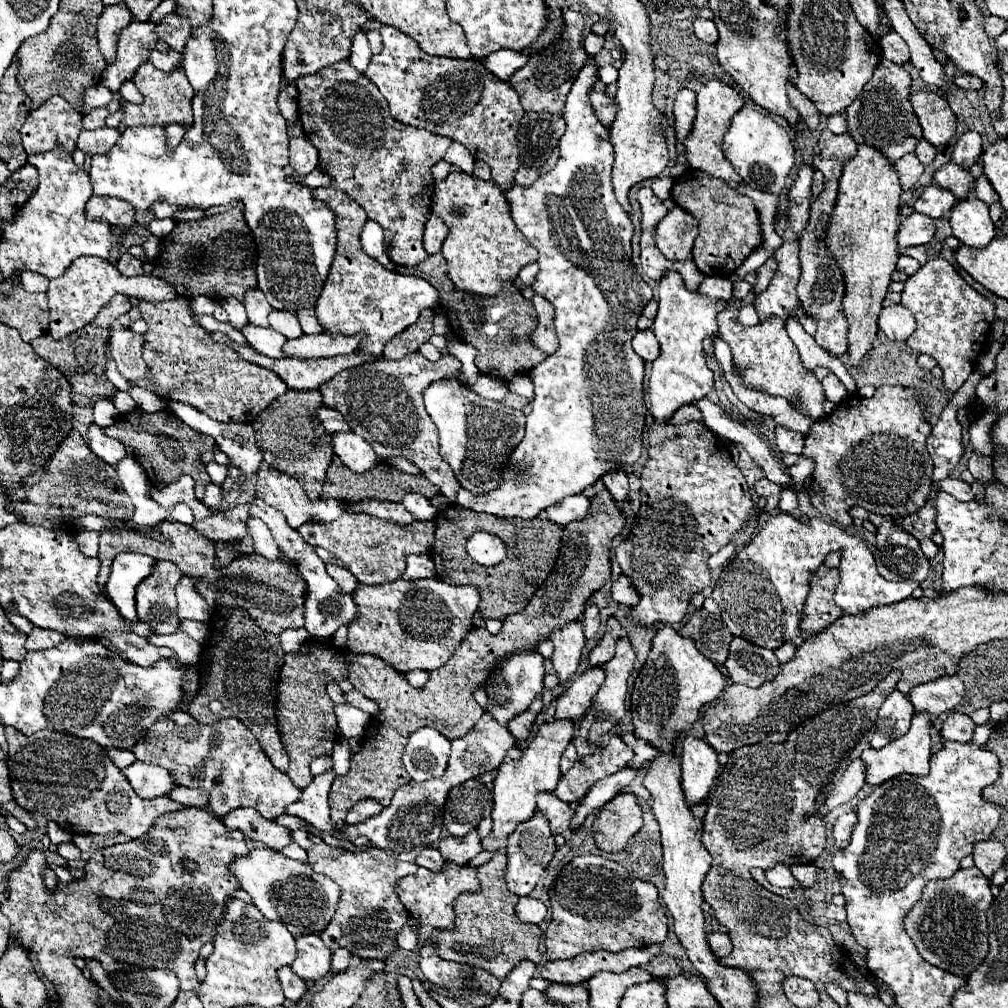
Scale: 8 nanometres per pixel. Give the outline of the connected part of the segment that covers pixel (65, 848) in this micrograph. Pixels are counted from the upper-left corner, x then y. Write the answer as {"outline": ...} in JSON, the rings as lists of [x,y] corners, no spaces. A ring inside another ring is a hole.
{"outline":[[[65,842],[65,844],[59,844],[57,852],[65,858],[65,860],[81,860],[81,850],[73,844],[73,842]]]}

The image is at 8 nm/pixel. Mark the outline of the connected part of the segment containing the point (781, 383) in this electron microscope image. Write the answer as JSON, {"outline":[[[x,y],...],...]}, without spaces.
{"outline":[[[729,300],[723,304],[723,310],[717,314],[719,330],[717,334],[729,344],[733,352],[735,362],[735,374],[743,380],[745,386],[755,388],[759,392],[765,392],[769,396],[781,396],[785,400],[795,400],[795,406],[805,408],[805,414],[813,420],[819,420],[825,416],[823,412],[823,388],[821,382],[815,378],[813,372],[805,370],[799,358],[797,346],[791,342],[791,338],[785,332],[785,324],[781,318],[771,316],[765,322],[759,322],[755,326],[743,326],[737,322],[737,314],[741,310],[739,300]]]}

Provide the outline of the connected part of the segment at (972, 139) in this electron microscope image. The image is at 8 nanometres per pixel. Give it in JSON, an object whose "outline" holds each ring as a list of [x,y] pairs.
{"outline":[[[965,132],[957,144],[953,146],[953,154],[951,154],[951,160],[963,168],[971,168],[973,164],[977,164],[981,160],[981,154],[983,154],[983,142],[981,142],[981,136],[977,132]]]}

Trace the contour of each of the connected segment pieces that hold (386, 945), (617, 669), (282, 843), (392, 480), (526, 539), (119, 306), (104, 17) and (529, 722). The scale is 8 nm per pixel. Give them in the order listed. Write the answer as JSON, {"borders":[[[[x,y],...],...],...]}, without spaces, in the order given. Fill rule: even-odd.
{"borders":[[[[369,848],[365,852],[345,852],[337,858],[321,858],[313,864],[313,870],[329,876],[341,888],[341,900],[335,916],[319,934],[323,942],[331,950],[345,948],[363,960],[391,958],[391,954],[397,950],[397,934],[409,920],[409,912],[405,912],[405,906],[397,900],[393,884],[401,876],[415,874],[417,864],[401,862],[379,848]]],[[[629,638],[617,642],[617,654],[603,666],[605,682],[591,702],[591,712],[601,720],[621,722],[625,716],[625,698],[627,698],[627,680],[633,670],[635,650]]],[[[237,808],[237,810],[229,812],[229,816],[223,816],[221,820],[225,822],[227,828],[241,830],[245,836],[249,836],[269,848],[281,850],[293,840],[289,828],[277,824],[275,820],[263,818],[253,808]]],[[[337,456],[331,462],[331,468],[327,472],[325,484],[323,484],[323,492],[321,492],[321,500],[341,500],[343,504],[357,504],[363,500],[387,500],[387,502],[399,502],[405,494],[409,492],[419,492],[425,498],[433,498],[435,494],[439,494],[439,488],[435,484],[431,484],[425,476],[411,476],[405,472],[395,470],[391,464],[387,462],[379,462],[375,468],[371,468],[365,474],[355,474],[353,470],[349,470],[341,460],[337,460]]],[[[449,504],[445,510],[437,514],[437,536],[431,548],[431,558],[437,566],[437,578],[447,584],[471,584],[479,590],[481,602],[473,616],[475,626],[485,626],[487,620],[503,620],[509,614],[525,610],[531,596],[539,588],[539,584],[549,576],[551,568],[555,566],[559,544],[561,544],[561,526],[549,520],[521,520],[521,518],[497,518],[493,514],[481,514],[459,504]],[[475,532],[489,532],[495,534],[505,542],[507,558],[493,566],[479,566],[473,558],[465,552],[465,540]]],[[[117,294],[113,296],[113,300],[81,330],[61,338],[61,340],[53,340],[49,334],[37,338],[31,342],[33,350],[43,356],[43,360],[47,360],[53,368],[57,368],[71,384],[71,400],[77,406],[89,406],[97,396],[103,394],[113,394],[115,386],[101,386],[101,378],[105,376],[105,340],[109,338],[109,328],[111,324],[125,312],[131,310],[129,298],[125,294]]],[[[115,4],[113,8],[105,8],[97,22],[97,40],[99,40],[99,52],[101,56],[111,64],[115,60],[117,50],[117,36],[125,24],[133,20],[131,12],[125,4]]],[[[535,698],[527,710],[523,710],[521,714],[517,714],[517,716],[507,724],[509,732],[511,732],[517,740],[527,740],[527,738],[529,738],[529,732],[531,732],[531,726],[533,726],[537,714],[541,712],[541,708],[543,708],[541,698]]]]}

